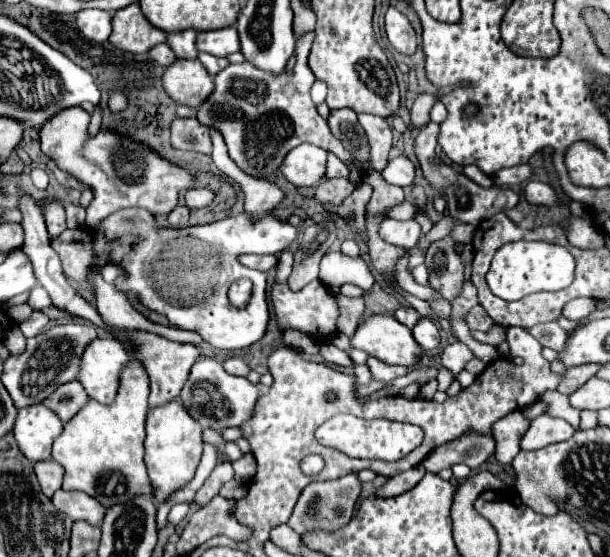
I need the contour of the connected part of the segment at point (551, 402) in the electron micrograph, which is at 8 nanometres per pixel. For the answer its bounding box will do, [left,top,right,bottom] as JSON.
[539,391,579,429]

